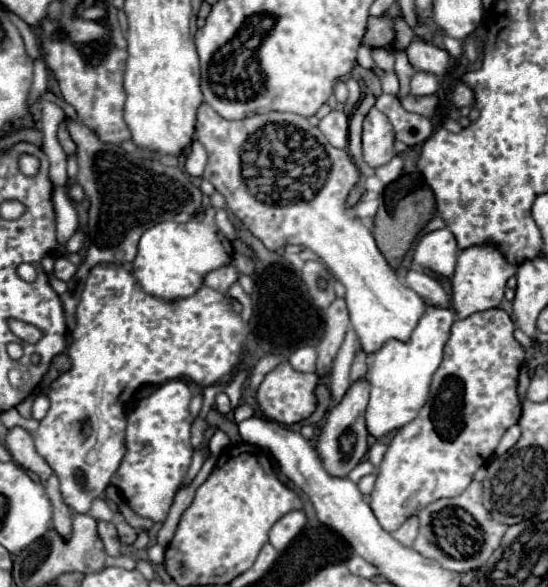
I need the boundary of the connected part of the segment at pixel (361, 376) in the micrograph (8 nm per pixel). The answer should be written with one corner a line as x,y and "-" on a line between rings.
359,348
357,354
355,354
355,362
351,366
351,382
357,382
357,380
365,380
365,374
367,374
367,362
365,362
367,354

